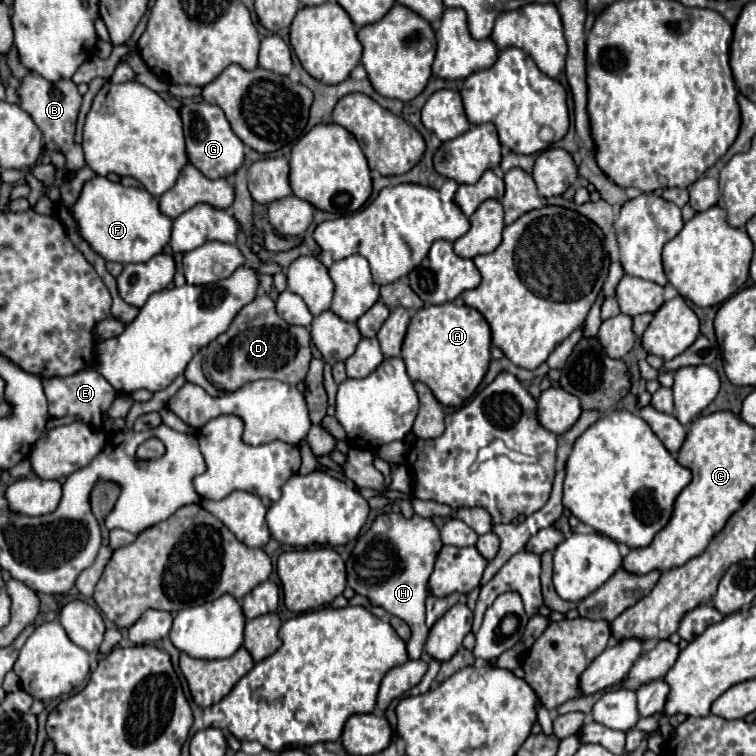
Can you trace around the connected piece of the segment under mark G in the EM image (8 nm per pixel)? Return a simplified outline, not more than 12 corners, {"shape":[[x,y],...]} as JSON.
{"shape":[[212,103],[180,109],[188,161],[208,179],[234,175],[244,143]]}

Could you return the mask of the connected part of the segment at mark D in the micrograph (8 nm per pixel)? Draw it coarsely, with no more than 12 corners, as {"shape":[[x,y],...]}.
{"shape":[[266,293],[204,353],[220,391],[274,377],[298,385],[312,353]]}

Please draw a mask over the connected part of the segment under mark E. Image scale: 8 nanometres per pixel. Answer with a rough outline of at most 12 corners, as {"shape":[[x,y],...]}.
{"shape":[[94,369],[44,377],[50,417],[100,425],[118,395]]}

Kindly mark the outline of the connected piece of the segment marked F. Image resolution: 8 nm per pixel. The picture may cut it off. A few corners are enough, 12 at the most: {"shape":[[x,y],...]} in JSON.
{"shape":[[84,183],[68,211],[104,261],[144,263],[172,219],[146,189]]}

